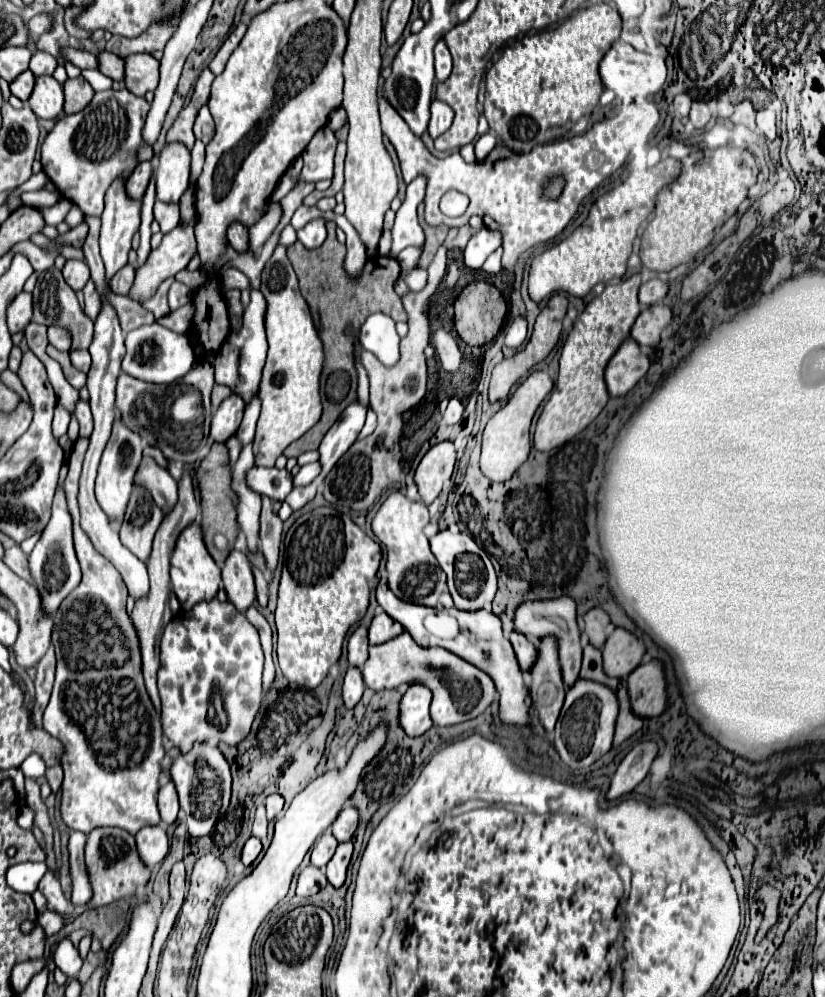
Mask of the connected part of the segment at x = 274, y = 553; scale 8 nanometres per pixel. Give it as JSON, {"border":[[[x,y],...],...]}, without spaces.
{"border":[[[262,496],[262,516],[260,516],[260,546],[272,572],[276,568],[280,553],[280,536],[282,536],[282,520],[274,510],[274,500]]]}

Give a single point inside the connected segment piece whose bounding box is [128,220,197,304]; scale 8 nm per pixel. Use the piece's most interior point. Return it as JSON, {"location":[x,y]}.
{"location":[178,246]}

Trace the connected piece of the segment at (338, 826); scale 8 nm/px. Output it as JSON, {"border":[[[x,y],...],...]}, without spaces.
{"border":[[[346,804],[346,806],[340,810],[340,814],[338,814],[338,818],[334,820],[334,824],[332,824],[334,838],[336,838],[338,842],[348,842],[348,840],[352,838],[354,830],[356,830],[356,824],[358,824],[358,812],[356,812],[354,806]]]}

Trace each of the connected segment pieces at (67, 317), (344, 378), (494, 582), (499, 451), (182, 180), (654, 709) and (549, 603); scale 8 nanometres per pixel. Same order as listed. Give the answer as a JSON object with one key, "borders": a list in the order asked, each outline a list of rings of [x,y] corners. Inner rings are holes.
{"borders":[[[[48,268],[44,272],[38,274],[38,282],[34,288],[34,322],[38,324],[58,324],[58,326],[66,326],[72,332],[72,348],[90,348],[92,344],[92,320],[82,312],[78,298],[74,294],[74,290],[66,284],[64,276],[60,270],[56,268]]],[[[328,222],[328,238],[320,248],[308,250],[300,242],[296,242],[288,248],[288,254],[292,258],[292,266],[298,274],[302,296],[306,298],[312,314],[320,316],[318,332],[320,332],[320,338],[324,342],[324,352],[326,352],[324,370],[320,376],[324,414],[310,432],[306,432],[300,440],[290,444],[284,452],[284,456],[288,456],[288,458],[292,458],[292,456],[298,458],[302,452],[318,448],[324,434],[338,420],[338,416],[346,410],[346,406],[358,400],[358,372],[356,372],[352,354],[354,354],[354,344],[358,340],[356,336],[358,336],[364,320],[374,312],[382,312],[382,314],[392,316],[396,322],[406,322],[406,312],[404,312],[402,300],[394,292],[394,282],[400,276],[398,260],[388,258],[388,256],[374,256],[364,264],[358,278],[348,276],[348,272],[344,270],[346,248],[336,240],[334,222]]],[[[442,530],[430,538],[430,548],[440,568],[448,576],[448,588],[454,598],[454,606],[458,606],[460,610],[480,610],[480,608],[490,610],[498,588],[498,576],[490,562],[488,552],[472,538],[472,534]]],[[[532,372],[522,382],[522,386],[514,390],[514,394],[502,406],[502,410],[490,418],[482,436],[482,458],[480,458],[480,468],[490,480],[494,482],[510,480],[518,472],[518,468],[528,460],[532,450],[532,438],[530,438],[532,418],[536,410],[542,406],[542,402],[548,398],[552,388],[554,382],[546,372]]],[[[180,142],[166,144],[156,168],[156,196],[162,202],[178,202],[188,188],[190,178],[190,150]]],[[[660,660],[640,664],[628,676],[628,694],[632,700],[632,708],[638,716],[660,716],[668,708],[664,664]]],[[[560,596],[560,598],[554,598],[554,600],[526,600],[516,608],[514,628],[516,628],[516,632],[522,632],[532,644],[536,644],[536,640],[540,640],[542,636],[548,636],[548,634],[556,636],[564,682],[568,686],[572,686],[578,680],[580,662],[582,662],[582,646],[580,646],[578,622],[576,622],[576,602],[574,602],[574,598]]]]}

